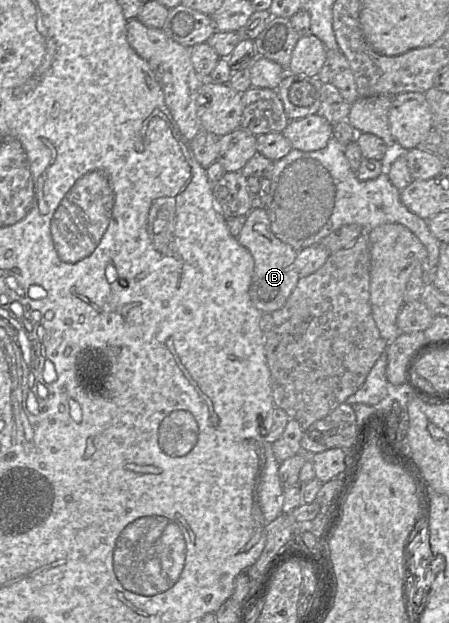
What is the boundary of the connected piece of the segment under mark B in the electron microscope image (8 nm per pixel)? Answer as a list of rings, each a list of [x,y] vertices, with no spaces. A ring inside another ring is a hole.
[[[264,207],[250,210],[237,239],[254,259],[254,272],[249,287],[252,304],[262,313],[282,308],[300,279],[294,264],[298,251],[274,235]]]

